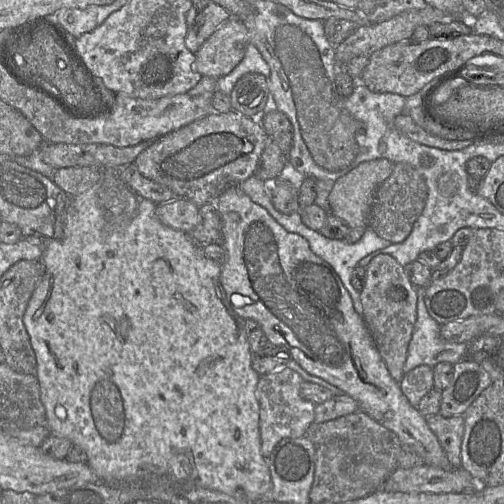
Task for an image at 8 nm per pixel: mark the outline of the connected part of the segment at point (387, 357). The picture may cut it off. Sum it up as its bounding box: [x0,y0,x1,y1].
[360,254,417,382]

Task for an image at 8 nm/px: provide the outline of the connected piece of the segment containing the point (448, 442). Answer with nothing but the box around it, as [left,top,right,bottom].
[425,413,465,468]

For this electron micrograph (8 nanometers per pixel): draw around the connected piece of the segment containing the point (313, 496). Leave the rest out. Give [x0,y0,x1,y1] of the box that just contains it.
[305,410,402,503]

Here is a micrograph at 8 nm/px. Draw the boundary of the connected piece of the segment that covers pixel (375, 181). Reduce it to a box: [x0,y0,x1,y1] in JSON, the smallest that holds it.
[329,159,393,228]

